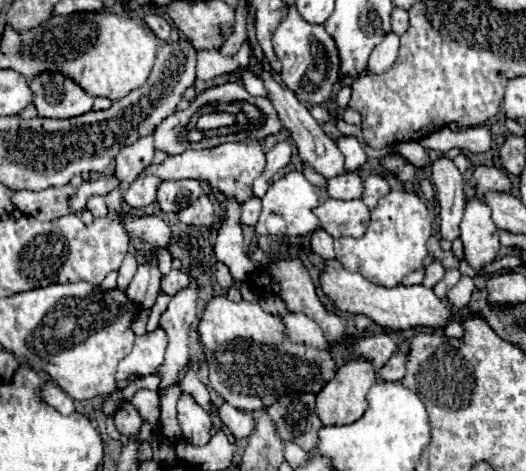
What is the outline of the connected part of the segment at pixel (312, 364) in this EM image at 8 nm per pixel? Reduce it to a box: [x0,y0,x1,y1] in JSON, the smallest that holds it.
[198,297,338,411]

